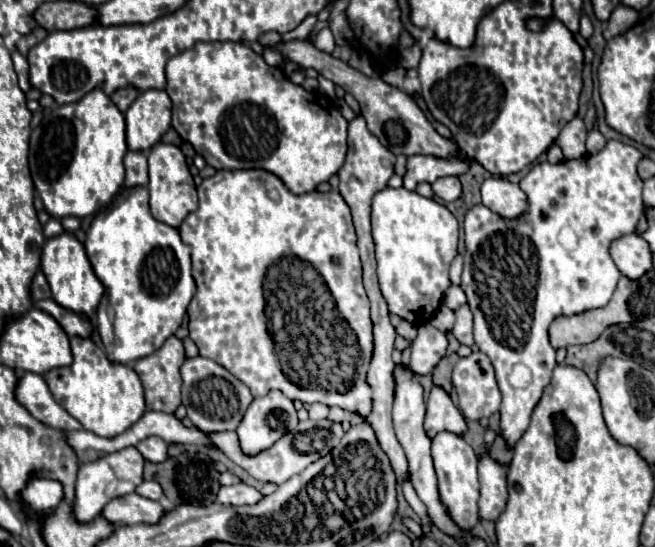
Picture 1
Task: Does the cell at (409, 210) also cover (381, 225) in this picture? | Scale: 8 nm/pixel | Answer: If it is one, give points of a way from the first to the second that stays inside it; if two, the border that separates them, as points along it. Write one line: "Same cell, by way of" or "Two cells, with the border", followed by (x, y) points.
Same cell, by way of (395, 215)

